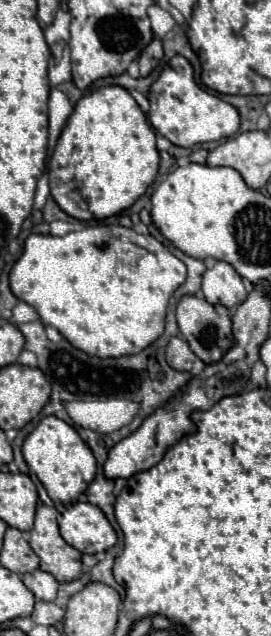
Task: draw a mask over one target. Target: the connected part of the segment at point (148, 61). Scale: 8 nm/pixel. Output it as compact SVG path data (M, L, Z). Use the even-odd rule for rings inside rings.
M158 38L152 40L152 44L144 50L144 54L138 58L138 66L140 66L140 76L148 76L156 66L158 62L162 60L164 52L162 52L162 42Z

